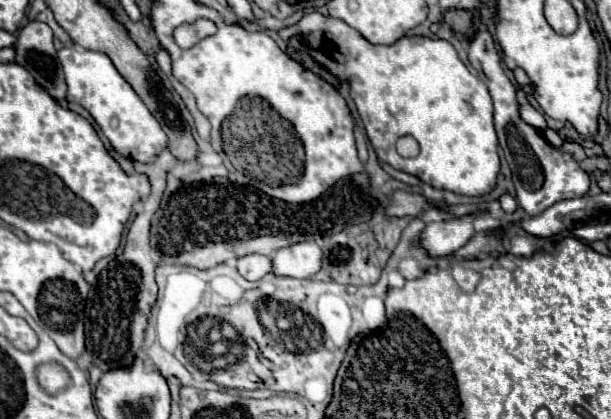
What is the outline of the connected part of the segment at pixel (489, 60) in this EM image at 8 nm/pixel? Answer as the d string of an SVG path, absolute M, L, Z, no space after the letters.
M485 25L477 29L473 39L469 41L469 63L475 69L475 73L485 81L489 87L489 93L493 97L495 105L495 131L499 137L499 145L505 153L505 159L513 173L513 183L517 189L517 203L529 213L529 215L541 215L547 207L555 205L563 199L583 197L589 191L589 175L579 169L579 165L571 159L571 155L563 153L561 149L553 149L539 131L525 123L519 113L519 101L517 101L517 87L509 81L501 67L499 53L495 49L493 37Z

